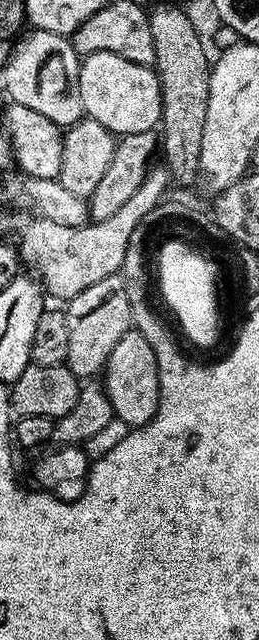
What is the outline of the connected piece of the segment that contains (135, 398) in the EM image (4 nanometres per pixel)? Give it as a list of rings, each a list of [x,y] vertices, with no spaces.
[[[137,330],[129,331],[117,346],[113,346],[113,354],[109,354],[107,366],[101,373],[101,383],[107,389],[107,397],[115,411],[115,419],[128,424],[129,428],[142,428],[155,417],[159,409],[159,367],[157,354],[153,346]]]

